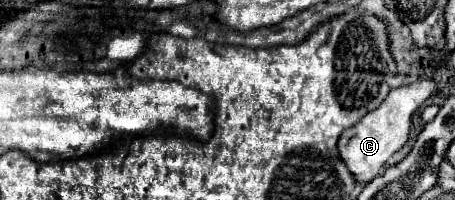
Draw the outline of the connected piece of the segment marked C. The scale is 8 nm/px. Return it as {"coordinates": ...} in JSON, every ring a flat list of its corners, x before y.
{"coordinates":[[418,80,410,86,390,90,390,94,376,110,368,112,358,124,340,134,338,152,348,172,354,176,356,184,368,184,372,178,376,178,376,174,382,170,382,164,406,144,410,132,410,118,414,110,418,110,426,102,426,98,434,94,434,90,436,84,432,80]]}

